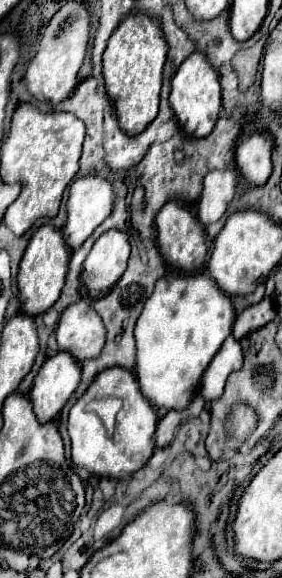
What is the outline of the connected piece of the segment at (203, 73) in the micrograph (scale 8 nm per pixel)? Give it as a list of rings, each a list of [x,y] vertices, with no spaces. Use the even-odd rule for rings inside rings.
[[[194,52],[190,54],[180,68],[176,70],[174,78],[172,78],[172,92],[170,92],[170,106],[176,114],[176,120],[180,124],[180,128],[196,138],[204,138],[212,132],[218,114],[220,114],[220,74],[216,72],[216,68],[212,64],[208,64],[206,56],[202,52]]]

